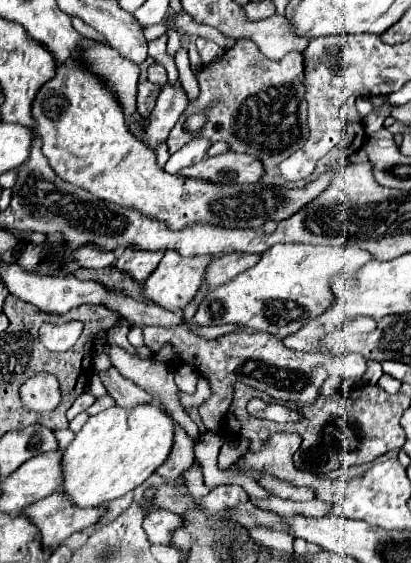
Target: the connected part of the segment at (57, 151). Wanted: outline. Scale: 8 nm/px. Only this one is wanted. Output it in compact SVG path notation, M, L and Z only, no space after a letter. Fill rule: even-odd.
M72 55L72 61L66 61L56 71L54 79L48 81L38 91L34 105L32 105L32 113L34 113L36 125L40 129L40 135L44 139L42 153L48 157L48 163L56 171L58 177L62 177L64 181L68 181L76 187L90 191L92 195L96 195L102 201L110 201L110 203L116 203L122 207L136 209L150 217L156 217L156 219L168 223L170 229L182 229L196 221L220 225L220 227L232 227L232 229L262 227L268 219L282 221L282 219L294 215L298 209L302 209L312 199L316 199L330 185L334 173L338 171L338 163L334 163L328 173L320 175L316 181L308 183L302 189L272 187L272 185L262 185L262 183L214 185L214 183L206 183L206 181L198 181L198 179L184 179L184 177L176 177L170 173L162 173L162 169L156 165L154 151L146 143L142 143L134 135L130 135L124 113L122 113L118 101L114 99L114 95L106 89L106 85L96 75L88 73L88 69L78 59L74 59L74 55Z

